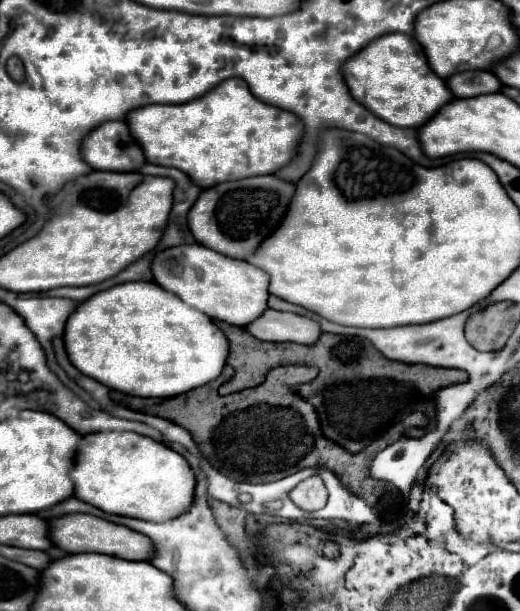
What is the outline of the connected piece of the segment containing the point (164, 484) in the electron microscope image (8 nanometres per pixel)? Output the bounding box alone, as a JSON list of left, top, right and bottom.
[72,431,196,521]

